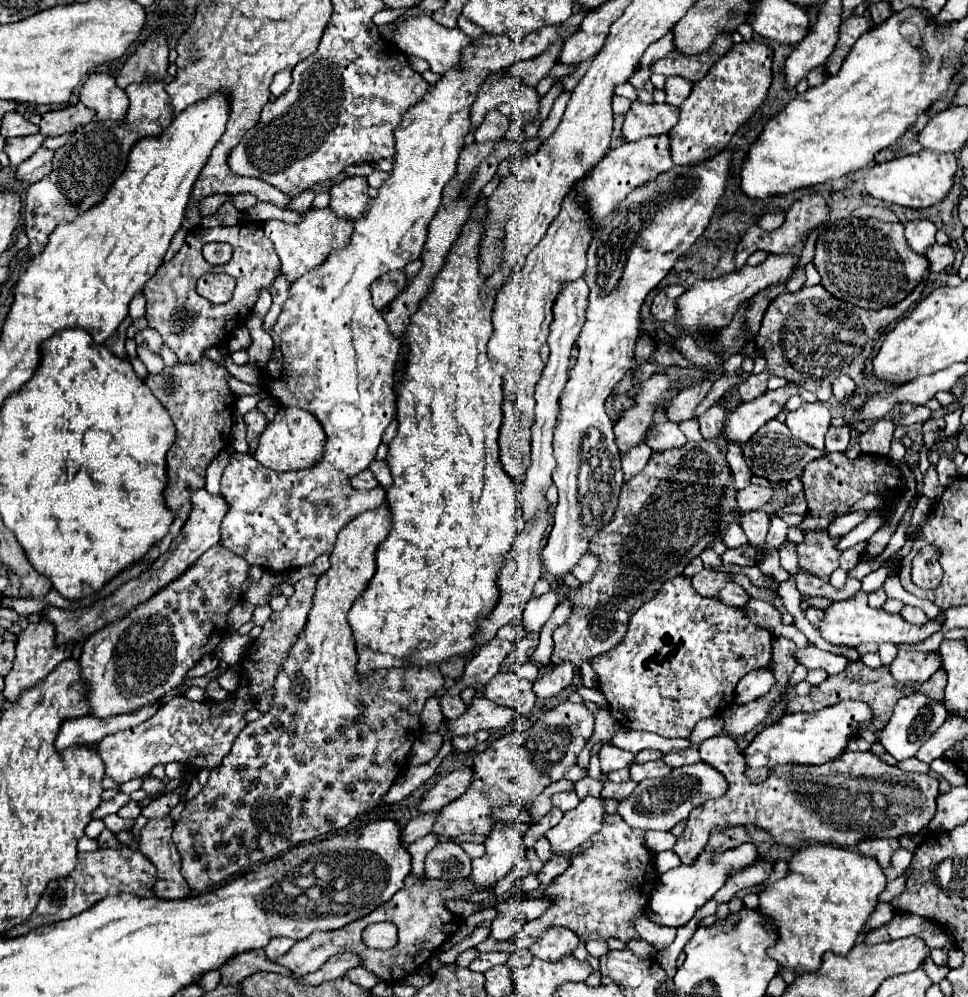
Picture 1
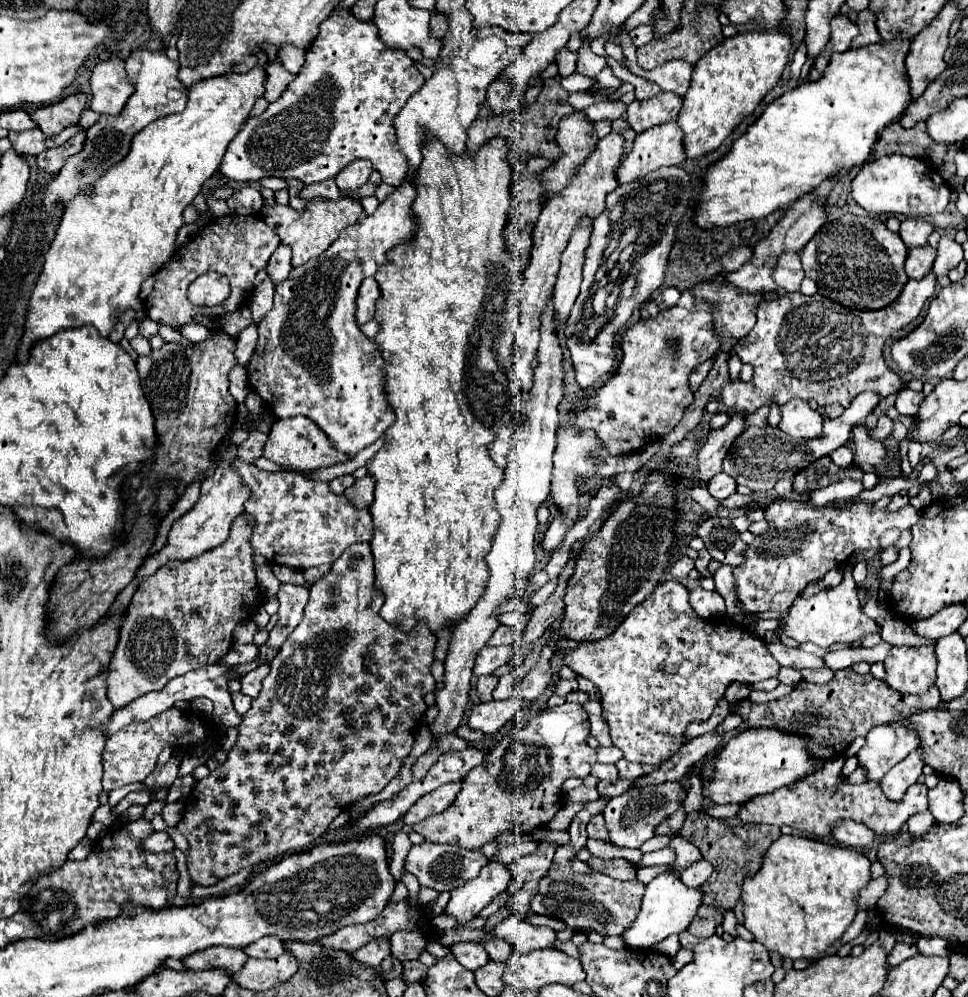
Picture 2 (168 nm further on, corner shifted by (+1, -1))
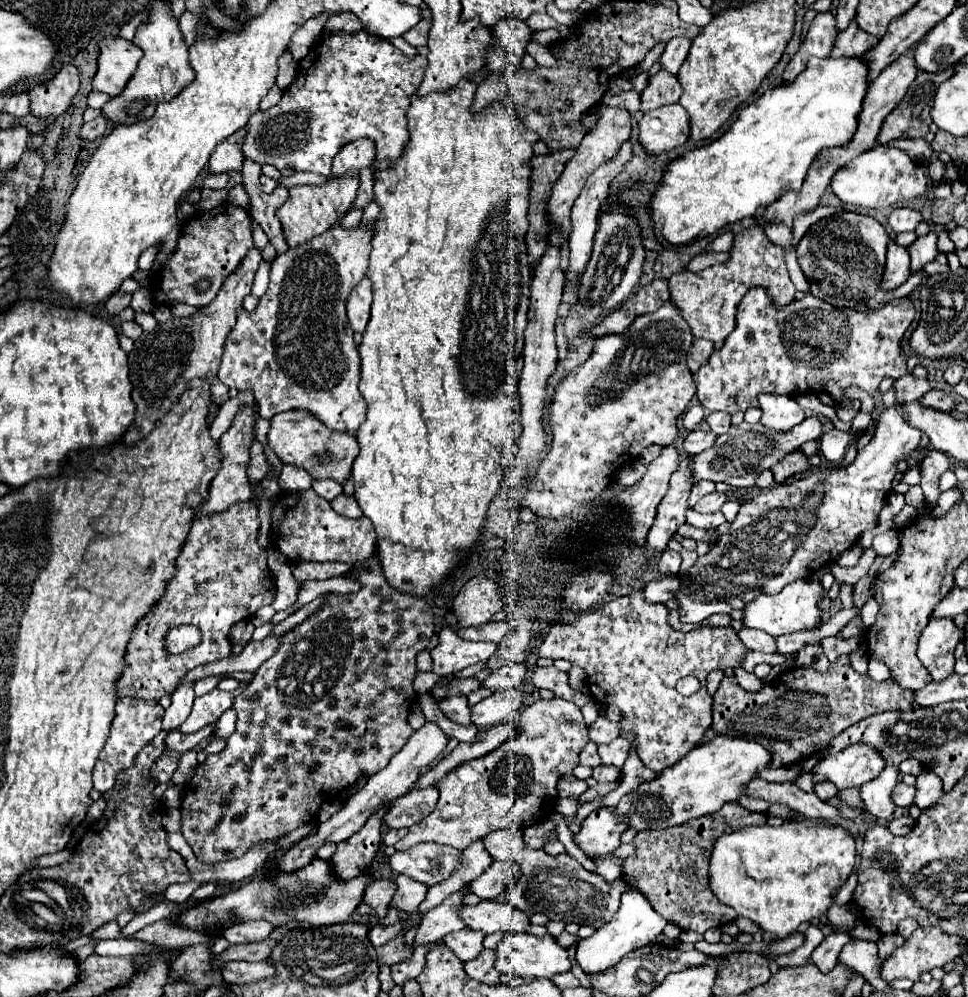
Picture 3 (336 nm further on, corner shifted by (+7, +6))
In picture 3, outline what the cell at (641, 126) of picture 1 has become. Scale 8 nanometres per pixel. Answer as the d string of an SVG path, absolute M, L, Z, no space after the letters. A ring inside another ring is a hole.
M660 69L648 83L648 87L642 91L642 111L658 109L662 105L678 103L682 95L682 87L676 75Z

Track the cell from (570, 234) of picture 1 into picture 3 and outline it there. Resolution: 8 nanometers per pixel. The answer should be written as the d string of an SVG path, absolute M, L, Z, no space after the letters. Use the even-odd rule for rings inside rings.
M610 105L600 107L596 125L586 133L576 155L568 161L564 173L560 175L558 183L552 189L552 197L548 201L548 219L550 219L552 227L556 229L556 233L550 235L550 243L548 243L550 247L560 245L564 241L564 237L570 233L570 209L572 209L572 203L578 199L588 175L592 175L600 163L604 163L606 159L612 159L618 153L618 147L630 137L630 133L632 133L632 117L624 107L610 107Z

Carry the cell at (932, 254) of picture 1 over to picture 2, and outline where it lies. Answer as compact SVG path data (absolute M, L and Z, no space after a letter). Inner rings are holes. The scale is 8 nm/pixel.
M932 246L910 248L906 260L906 274L914 280L922 280L928 272L932 272L934 260L936 260L936 248Z

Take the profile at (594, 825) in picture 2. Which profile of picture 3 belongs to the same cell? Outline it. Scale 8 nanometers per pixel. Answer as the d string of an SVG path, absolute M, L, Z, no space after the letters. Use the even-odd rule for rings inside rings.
M578 797L558 799L558 803L556 803L556 811L562 813L566 819L574 819L574 811L576 809L578 809Z

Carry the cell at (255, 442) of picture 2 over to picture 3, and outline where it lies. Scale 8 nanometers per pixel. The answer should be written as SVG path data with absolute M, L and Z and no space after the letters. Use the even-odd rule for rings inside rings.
M258 441L250 447L250 467L248 467L248 477L252 483L260 483L272 473L272 465L264 457L264 449Z

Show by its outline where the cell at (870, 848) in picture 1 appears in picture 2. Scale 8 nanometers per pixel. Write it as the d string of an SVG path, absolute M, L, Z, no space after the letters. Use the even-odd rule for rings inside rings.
M842 822L842 826L836 826L834 838L850 848L862 850L874 842L874 832L858 822Z

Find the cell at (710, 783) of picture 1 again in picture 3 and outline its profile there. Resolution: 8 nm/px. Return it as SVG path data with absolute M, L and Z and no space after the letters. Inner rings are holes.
M602 807L594 811L578 833L574 833L574 843L584 851L586 857L594 859L612 853L620 845L620 835L628 829L628 817L618 819L614 809Z

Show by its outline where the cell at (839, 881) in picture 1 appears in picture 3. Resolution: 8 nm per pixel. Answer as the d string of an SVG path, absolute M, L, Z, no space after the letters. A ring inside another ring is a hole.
M792 819L780 827L740 827L730 835L718 837L718 841L714 843L710 857L710 891L718 901L730 905L738 915L754 921L762 931L776 937L788 937L798 929L802 921L826 915L828 907L832 905L834 893L852 873L854 861L854 837L840 825L812 819ZM800 821L810 821L810 827L804 827Z

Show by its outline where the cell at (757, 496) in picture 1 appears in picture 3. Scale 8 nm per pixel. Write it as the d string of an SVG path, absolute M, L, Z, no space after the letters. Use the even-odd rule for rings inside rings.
M714 491L714 493L706 495L706 497L702 497L702 499L694 505L694 509L696 509L698 513L714 513L714 511L720 511L720 507L724 505L724 501L726 501L726 495Z

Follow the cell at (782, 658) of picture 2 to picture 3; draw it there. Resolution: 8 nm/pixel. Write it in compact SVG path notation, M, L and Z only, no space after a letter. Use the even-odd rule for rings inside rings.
M740 629L736 631L738 639L750 649L750 651L762 651L762 653L776 653L776 639L766 635L764 631L754 631L754 629Z

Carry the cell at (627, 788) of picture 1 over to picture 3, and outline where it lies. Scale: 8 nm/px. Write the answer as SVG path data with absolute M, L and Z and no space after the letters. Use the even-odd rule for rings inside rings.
M600 765L598 769L594 769L594 775L592 775L592 777L594 777L598 783L608 783L608 781L618 779L618 775L620 775L620 767Z

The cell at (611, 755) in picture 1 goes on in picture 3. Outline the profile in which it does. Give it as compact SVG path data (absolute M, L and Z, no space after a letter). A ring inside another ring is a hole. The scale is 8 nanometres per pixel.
M600 715L594 723L588 725L588 735L596 745L606 745L620 735L620 723L608 721L606 717Z

